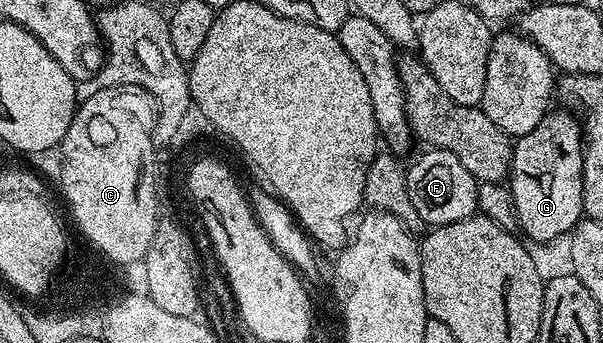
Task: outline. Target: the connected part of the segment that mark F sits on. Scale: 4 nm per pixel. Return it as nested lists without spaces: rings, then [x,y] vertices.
[[[442,148],[425,150],[413,165],[411,163],[408,165],[405,177],[411,206],[415,206],[422,225],[436,226],[459,222],[477,212],[479,182],[467,170],[467,166],[463,166],[463,162],[459,162],[459,158],[455,158],[455,154],[447,150]]]

